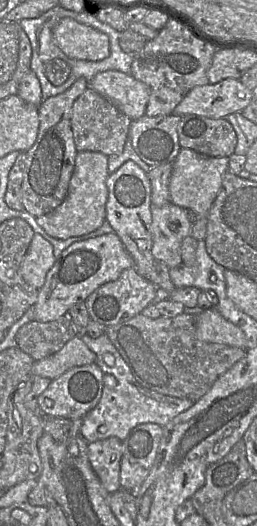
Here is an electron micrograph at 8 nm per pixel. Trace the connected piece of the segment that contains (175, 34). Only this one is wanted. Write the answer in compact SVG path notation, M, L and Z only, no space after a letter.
M168 19L158 35L133 55L131 75L150 89L145 114L149 117L170 115L192 88L208 84L207 72L215 52L211 44L194 37L177 21Z

